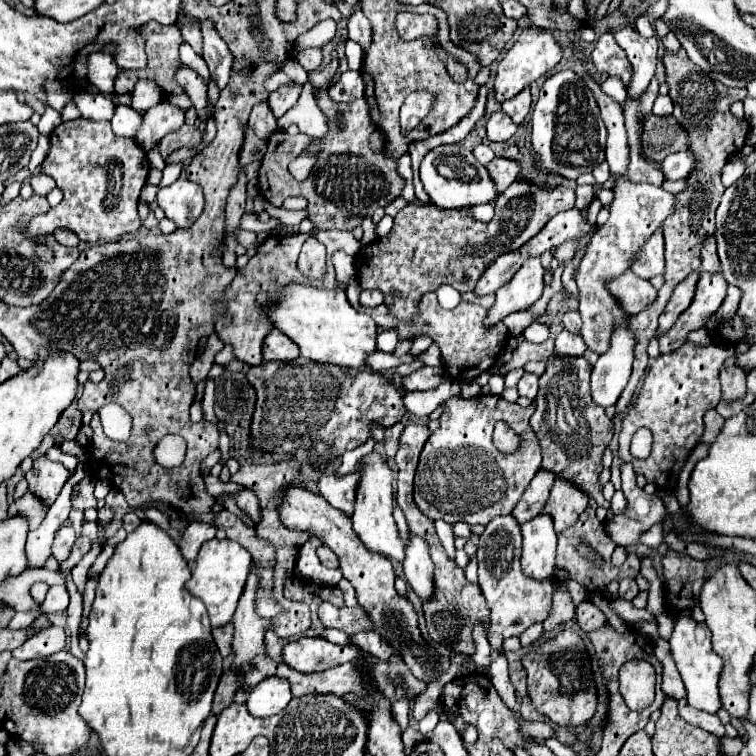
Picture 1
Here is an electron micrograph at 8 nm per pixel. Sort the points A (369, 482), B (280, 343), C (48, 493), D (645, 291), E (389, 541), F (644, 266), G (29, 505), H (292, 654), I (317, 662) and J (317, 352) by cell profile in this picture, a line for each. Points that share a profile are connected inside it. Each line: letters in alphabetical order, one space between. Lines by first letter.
A E
B
C
D
F
G
H I
J

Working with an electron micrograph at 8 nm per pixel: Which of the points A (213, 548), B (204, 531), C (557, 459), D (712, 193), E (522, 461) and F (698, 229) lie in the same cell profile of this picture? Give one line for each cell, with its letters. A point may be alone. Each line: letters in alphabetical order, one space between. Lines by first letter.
A
B
C
D F
E

